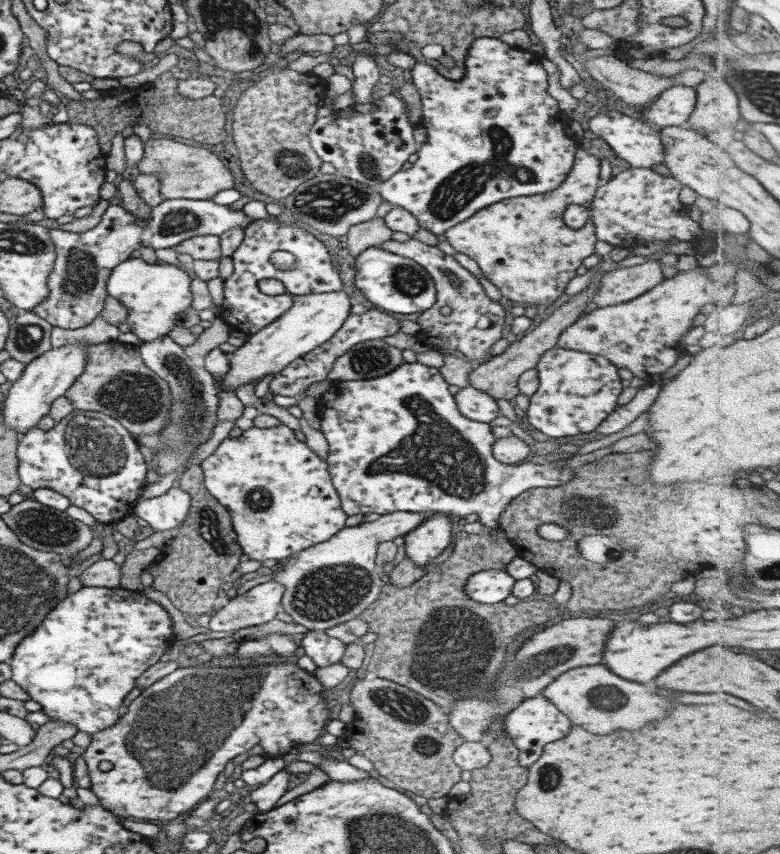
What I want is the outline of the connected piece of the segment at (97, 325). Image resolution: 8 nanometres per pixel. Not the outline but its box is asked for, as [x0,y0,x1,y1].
[50,314,120,349]

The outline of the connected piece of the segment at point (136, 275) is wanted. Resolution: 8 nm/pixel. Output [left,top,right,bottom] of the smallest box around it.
[107,258,192,343]

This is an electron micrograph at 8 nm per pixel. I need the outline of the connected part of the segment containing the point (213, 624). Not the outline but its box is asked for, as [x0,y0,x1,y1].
[209,580,284,632]

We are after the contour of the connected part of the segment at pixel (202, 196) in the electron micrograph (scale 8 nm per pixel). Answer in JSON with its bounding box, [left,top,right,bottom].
[134,139,234,200]

